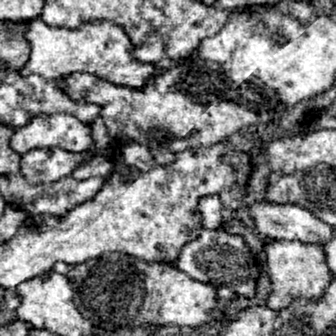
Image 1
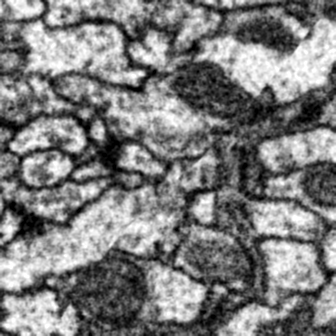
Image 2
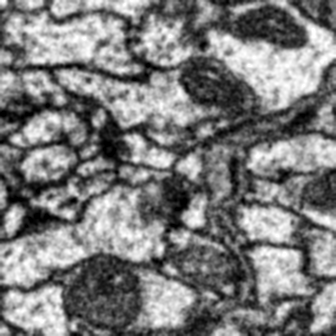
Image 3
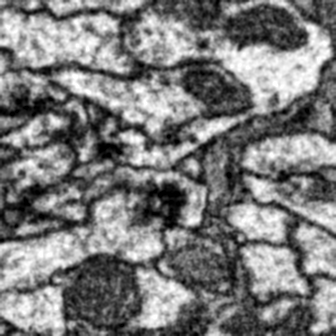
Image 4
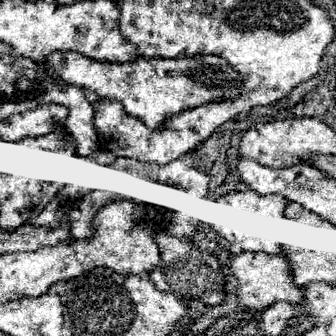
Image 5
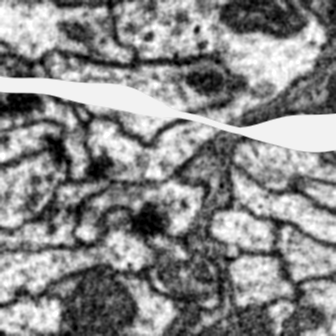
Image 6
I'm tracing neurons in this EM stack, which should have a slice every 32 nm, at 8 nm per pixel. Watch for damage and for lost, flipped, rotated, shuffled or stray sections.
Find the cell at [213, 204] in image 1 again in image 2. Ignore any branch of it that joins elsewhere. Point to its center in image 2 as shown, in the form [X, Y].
[203, 209]

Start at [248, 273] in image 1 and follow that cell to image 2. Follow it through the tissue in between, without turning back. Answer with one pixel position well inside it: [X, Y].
[206, 254]

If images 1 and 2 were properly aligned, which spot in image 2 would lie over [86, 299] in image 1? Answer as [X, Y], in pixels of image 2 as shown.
[86, 297]

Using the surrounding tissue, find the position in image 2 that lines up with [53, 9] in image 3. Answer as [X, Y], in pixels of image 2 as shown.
[47, 16]

